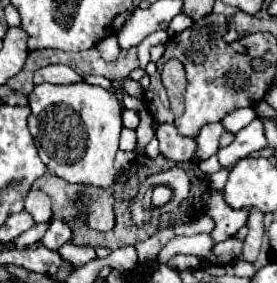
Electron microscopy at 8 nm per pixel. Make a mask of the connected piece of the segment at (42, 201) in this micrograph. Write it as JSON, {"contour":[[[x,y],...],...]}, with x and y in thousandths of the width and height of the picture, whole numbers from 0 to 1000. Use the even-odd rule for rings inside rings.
{"contour":[[[116,668],[94,696],[94,731],[101,753],[116,753],[116,767],[130,774],[130,788],[144,781],[181,781],[188,767],[188,739],[181,739],[181,696],[173,682],[144,675],[144,668]]]}

